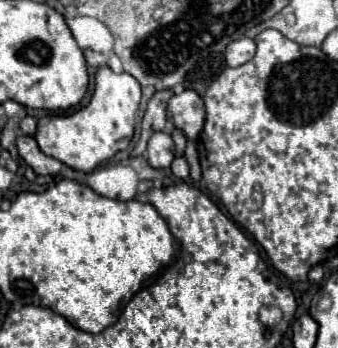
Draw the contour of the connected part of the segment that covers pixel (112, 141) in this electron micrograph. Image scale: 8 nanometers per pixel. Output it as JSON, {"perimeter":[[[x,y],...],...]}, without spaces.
{"perimeter":[[[99,67],[95,75],[95,93],[87,107],[69,115],[51,115],[39,119],[37,145],[49,157],[69,165],[75,171],[89,173],[115,153],[129,147],[135,131],[135,117],[141,101],[141,87],[129,73],[113,73],[109,67]]]}

